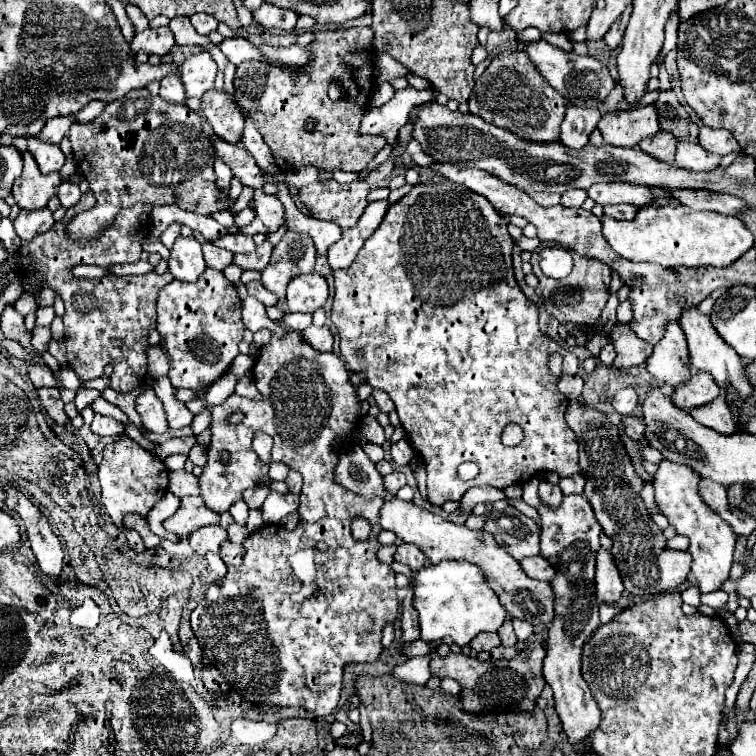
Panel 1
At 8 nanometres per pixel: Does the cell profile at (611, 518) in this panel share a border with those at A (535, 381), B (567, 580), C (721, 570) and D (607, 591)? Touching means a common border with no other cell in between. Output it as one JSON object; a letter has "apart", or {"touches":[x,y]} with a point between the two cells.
{"A":{"touches":[575,436]},"B":{"touches":[593,512]},"C":{"touches":[691,559]},"D":{"touches":[618,571]}}

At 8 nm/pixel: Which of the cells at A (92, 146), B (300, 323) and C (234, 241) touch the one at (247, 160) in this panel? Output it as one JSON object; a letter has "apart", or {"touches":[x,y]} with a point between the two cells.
{"A":{"touches":[213,144]},"B":"apart","C":"apart"}

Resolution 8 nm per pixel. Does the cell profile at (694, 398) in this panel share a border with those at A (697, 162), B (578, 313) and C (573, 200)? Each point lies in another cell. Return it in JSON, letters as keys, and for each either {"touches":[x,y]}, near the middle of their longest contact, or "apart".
{"A":"apart","B":"apart","C":"apart"}

